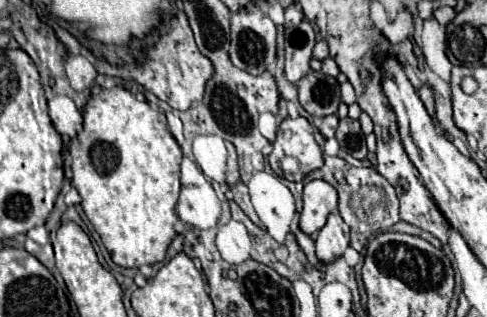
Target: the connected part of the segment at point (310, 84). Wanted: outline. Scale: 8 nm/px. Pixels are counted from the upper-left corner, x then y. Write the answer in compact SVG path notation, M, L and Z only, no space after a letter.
M309 71L301 81L299 81L299 101L305 107L307 113L313 117L327 117L337 113L337 105L341 103L341 93L339 93L339 81L335 77L325 75L323 71Z

